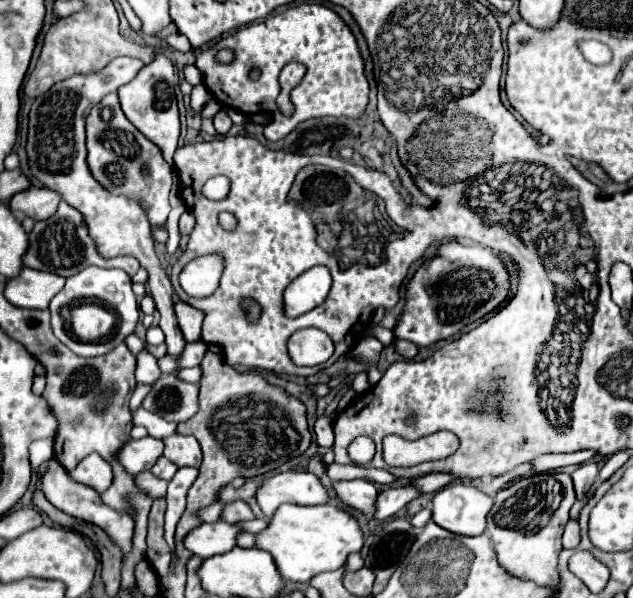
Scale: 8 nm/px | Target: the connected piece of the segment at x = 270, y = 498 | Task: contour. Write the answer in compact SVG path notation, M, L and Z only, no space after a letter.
M290 470L290 472L282 472L268 478L260 486L256 500L264 516L270 518L276 512L276 508L284 502L314 506L314 504L328 504L330 496L316 474Z

